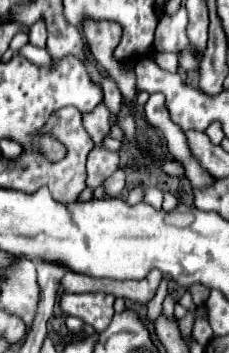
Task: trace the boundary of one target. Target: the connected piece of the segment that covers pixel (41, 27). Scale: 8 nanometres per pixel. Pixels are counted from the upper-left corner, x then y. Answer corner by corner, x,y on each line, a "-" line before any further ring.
44,19
36,21
34,25
30,25
30,43
36,47
44,47
46,45
46,23

